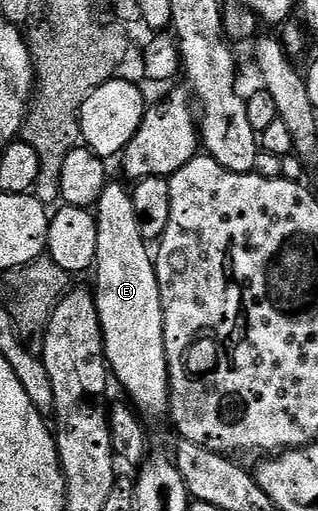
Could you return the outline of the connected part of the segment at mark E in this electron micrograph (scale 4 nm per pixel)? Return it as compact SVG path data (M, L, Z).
M115 181L108 182L93 208L97 221L97 257L93 268L95 287L93 294L99 320L103 326L103 353L107 356L110 374L127 390L126 398L148 420L159 419L168 414L171 406L171 386L169 385L169 365L165 353L165 325L163 324L163 306L161 289L155 272L152 252L147 252L148 240L141 237L141 228L137 226L137 209L133 209L133 197L130 190Z

